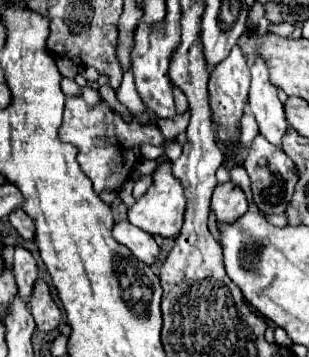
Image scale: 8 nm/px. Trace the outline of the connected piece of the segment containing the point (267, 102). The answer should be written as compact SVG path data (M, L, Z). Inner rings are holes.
M255 56L255 62L251 64L251 90L247 106L259 124L259 132L267 136L269 142L281 146L281 136L287 130L287 118L283 104L277 98L277 88L269 80L269 66L261 56Z

